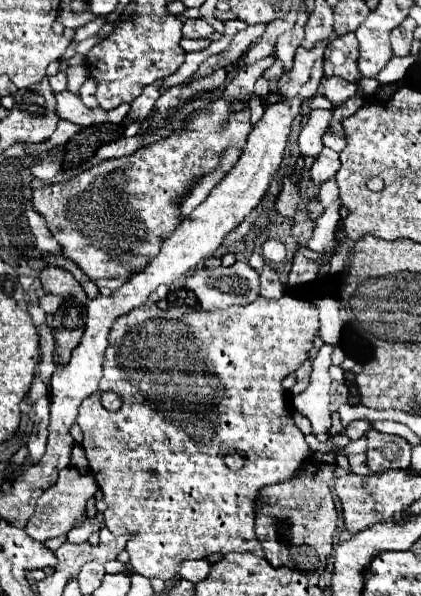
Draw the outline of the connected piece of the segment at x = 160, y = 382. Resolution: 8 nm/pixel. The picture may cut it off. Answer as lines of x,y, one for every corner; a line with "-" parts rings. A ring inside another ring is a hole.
282,296
278,300
266,300
266,298
258,298
256,302
248,304
248,306
234,306
228,310
202,310
202,308
188,308
188,306
176,306
170,310
162,310
156,304
144,304
138,306
136,310
132,310
126,316
120,316
112,330
110,330
110,338
108,338
108,348
106,348
106,358
104,358
104,376
102,376
102,390
114,390
120,398
122,398
122,408
116,412
106,410
100,404
100,392
94,392
92,396
88,396
82,406
80,406
80,414
78,414
78,426
82,428
84,434
84,450
90,462
90,472
94,474
102,494
104,494
104,502
106,502
106,512
104,512
104,520
106,526
110,528
110,532
114,536
124,536
128,534
128,544
126,544
126,552
130,554
130,566
134,572
146,576
146,578
162,578
162,580
172,580
178,576
178,566
182,560
190,560
190,558
206,558
208,554
228,554
228,552
262,552
260,542
254,534
254,498
256,492
266,486
266,484
276,484
280,480
292,478
294,472
302,466
302,462
310,456
310,446
304,440
304,434
300,432
300,428
294,424
292,420
292,408
290,408
290,400
286,390
280,386
284,376
292,374
304,360
306,354
310,352
310,348
314,346
314,336
318,334
318,310
312,302
308,300
300,300
294,296
-
216,380
224,382
222,386
216,388
216,398
214,398
214,386
-
204,406
204,410
192,410
190,416
180,416
184,420
178,418
178,408
200,408
-
228,450
236,450
240,452
246,462
240,470
230,470
224,464
224,458
228,454

